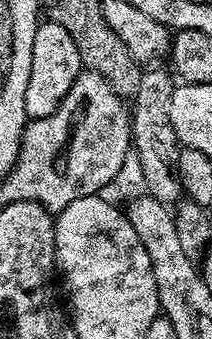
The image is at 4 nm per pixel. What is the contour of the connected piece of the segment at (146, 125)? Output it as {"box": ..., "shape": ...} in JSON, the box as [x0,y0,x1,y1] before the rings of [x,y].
{"box":[130,67,182,206],"shape":[[[148,67],[141,72],[138,91],[130,101],[132,149],[138,155],[138,159],[142,159],[147,194],[164,205],[171,206],[182,197],[180,177],[176,174],[176,160],[180,158],[180,149],[174,135],[174,127],[170,127],[170,99],[174,95],[176,85],[173,74],[167,68],[152,68],[156,67]]]}

